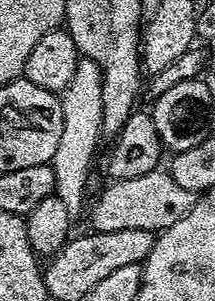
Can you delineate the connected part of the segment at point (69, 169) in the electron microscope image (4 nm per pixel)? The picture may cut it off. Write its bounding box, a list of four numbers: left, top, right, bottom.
[49,59,103,215]

